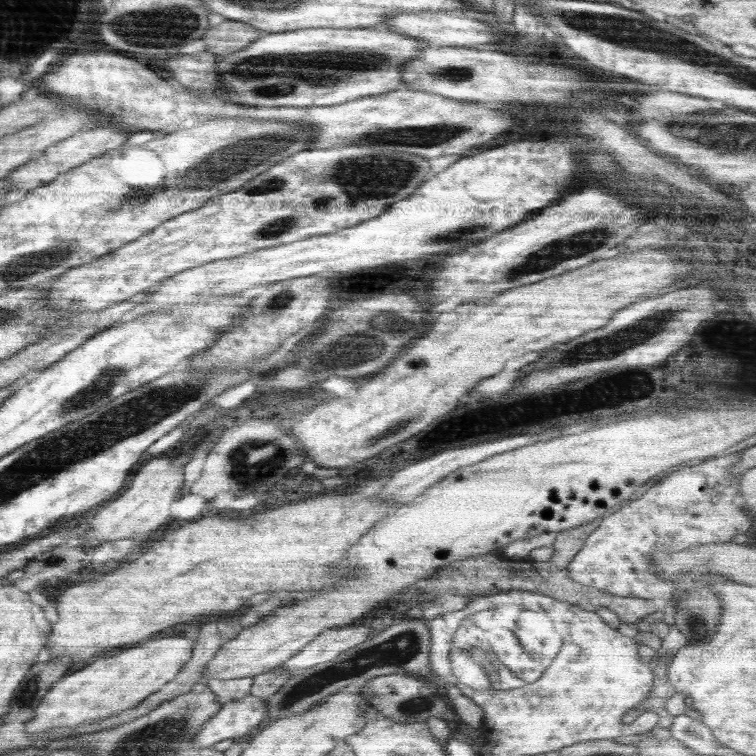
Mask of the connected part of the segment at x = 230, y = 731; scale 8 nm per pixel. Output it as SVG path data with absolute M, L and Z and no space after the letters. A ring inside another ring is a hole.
M250 694L227 702L194 735L194 748L210 748L216 742L255 734L267 720L264 700Z

